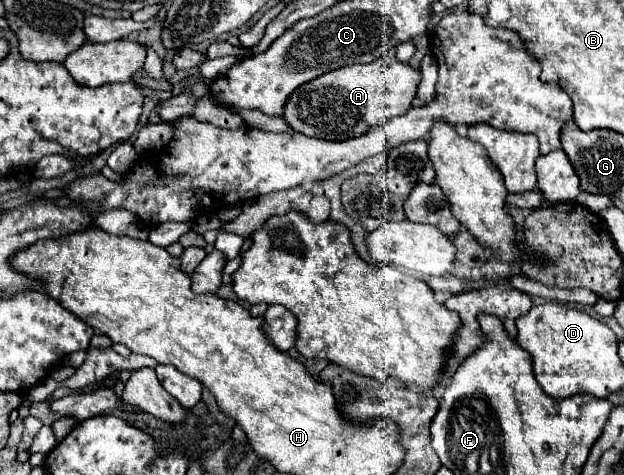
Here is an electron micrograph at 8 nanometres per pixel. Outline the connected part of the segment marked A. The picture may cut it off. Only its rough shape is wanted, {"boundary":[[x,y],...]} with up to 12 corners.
{"boundary":[[397,59],[301,85],[283,119],[347,141],[409,111],[421,75]]}

